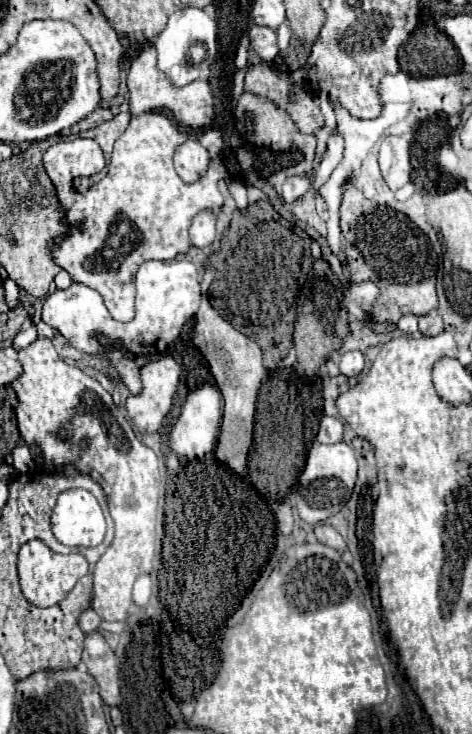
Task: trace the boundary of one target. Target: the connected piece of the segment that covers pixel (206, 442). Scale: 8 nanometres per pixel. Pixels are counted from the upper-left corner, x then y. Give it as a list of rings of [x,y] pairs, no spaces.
[[[203,384],[195,390],[191,390],[185,398],[185,404],[181,408],[181,414],[177,418],[177,422],[173,424],[173,430],[169,434],[169,444],[171,450],[177,456],[183,458],[205,458],[207,454],[213,452],[215,444],[217,444],[217,436],[219,436],[219,428],[221,428],[223,412],[223,396],[219,392],[217,386],[211,384]]]

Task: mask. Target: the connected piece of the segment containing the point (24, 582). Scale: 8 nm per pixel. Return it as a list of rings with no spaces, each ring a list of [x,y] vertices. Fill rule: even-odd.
[[[31,540],[25,546],[21,546],[19,560],[17,560],[17,572],[19,572],[19,586],[23,596],[35,604],[37,608],[49,608],[59,604],[67,592],[75,586],[75,582],[87,574],[87,560],[79,554],[57,554],[51,548],[47,548],[41,540]]]

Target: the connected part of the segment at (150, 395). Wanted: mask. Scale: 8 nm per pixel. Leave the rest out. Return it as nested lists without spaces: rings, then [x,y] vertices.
[[[163,356],[159,362],[149,362],[141,368],[141,378],[145,378],[143,390],[125,402],[137,432],[161,430],[163,418],[171,410],[173,394],[177,392],[179,374],[181,368],[171,356]]]

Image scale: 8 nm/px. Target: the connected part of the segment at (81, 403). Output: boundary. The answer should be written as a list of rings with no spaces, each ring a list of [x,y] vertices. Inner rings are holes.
[[[37,336],[17,354],[23,374],[11,386],[19,400],[15,408],[19,432],[29,448],[41,452],[43,460],[55,468],[75,464],[79,472],[99,482],[107,496],[109,512],[115,520],[115,540],[93,570],[93,610],[103,620],[123,622],[129,614],[133,582],[139,574],[151,572],[155,560],[155,520],[161,482],[157,454],[137,440],[131,422],[115,406],[111,394],[77,366],[65,364],[49,338]],[[83,438],[89,438],[85,452],[79,450]],[[127,486],[135,486],[135,496],[131,496]]]

